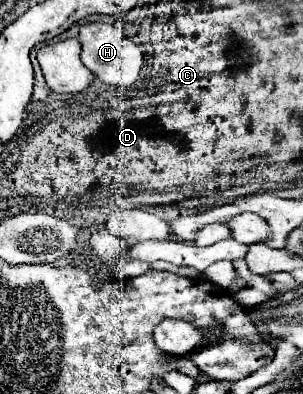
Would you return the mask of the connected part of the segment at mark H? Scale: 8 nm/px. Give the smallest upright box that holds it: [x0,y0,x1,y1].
[78,23,144,87]

